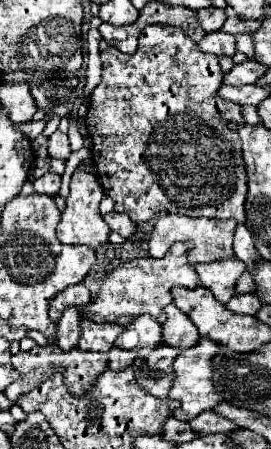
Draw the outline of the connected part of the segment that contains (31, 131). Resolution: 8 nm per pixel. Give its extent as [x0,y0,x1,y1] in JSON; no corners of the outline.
[16,117,50,139]

